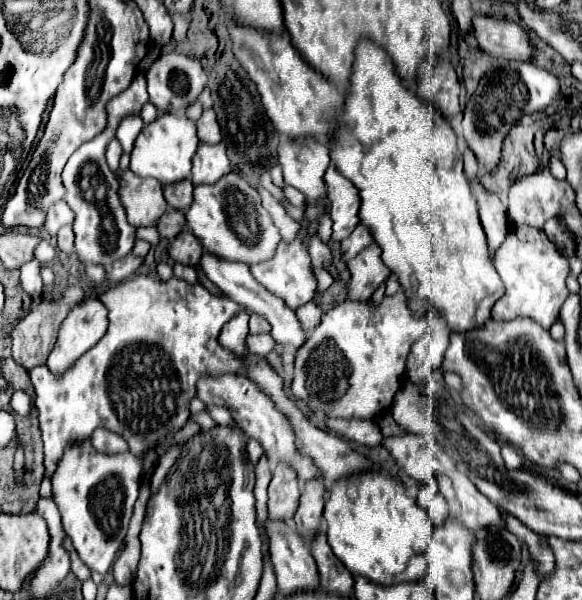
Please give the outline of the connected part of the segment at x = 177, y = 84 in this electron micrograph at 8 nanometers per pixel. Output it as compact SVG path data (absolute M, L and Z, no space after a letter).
M165 53L161 55L155 65L147 73L147 85L149 85L149 101L165 113L185 113L185 109L197 101L197 97L207 87L207 75L201 67L201 63L193 57L187 57L183 53Z

